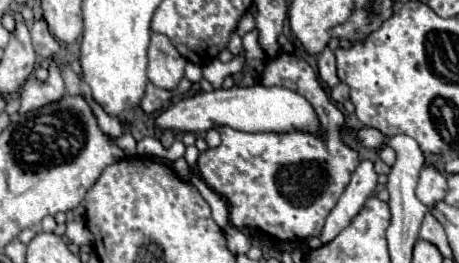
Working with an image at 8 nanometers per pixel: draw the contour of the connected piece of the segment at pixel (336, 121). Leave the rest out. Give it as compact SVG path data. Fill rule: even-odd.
M279 54L266 62L260 82L264 86L280 84L308 98L318 112L322 134L248 134L232 128L218 128L222 144L200 154L198 170L204 182L228 202L230 222L258 228L282 242L304 240L322 232L328 212L346 188L346 180L360 160L358 154L342 142L342 130L346 128L344 116L330 102L317 73L306 60Z

